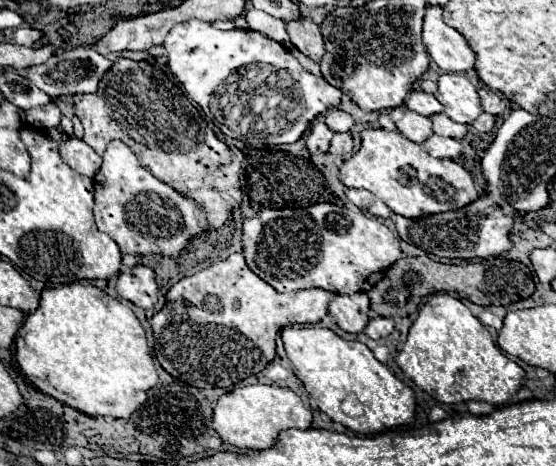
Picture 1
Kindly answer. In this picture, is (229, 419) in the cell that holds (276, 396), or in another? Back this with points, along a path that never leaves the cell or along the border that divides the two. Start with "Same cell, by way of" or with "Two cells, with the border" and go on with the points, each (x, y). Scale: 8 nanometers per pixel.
Same cell, by way of (270, 401), (243, 410)

